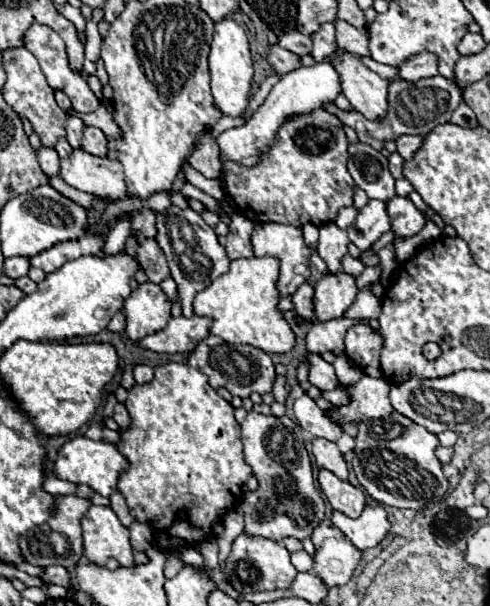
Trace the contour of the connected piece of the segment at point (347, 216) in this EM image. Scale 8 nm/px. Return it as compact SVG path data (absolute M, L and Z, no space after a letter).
M349 206L349 208L341 208L339 210L339 216L337 216L337 220L335 220L335 224L339 224L339 228L347 229L353 222L355 222L355 218L357 218L357 208L355 206Z

